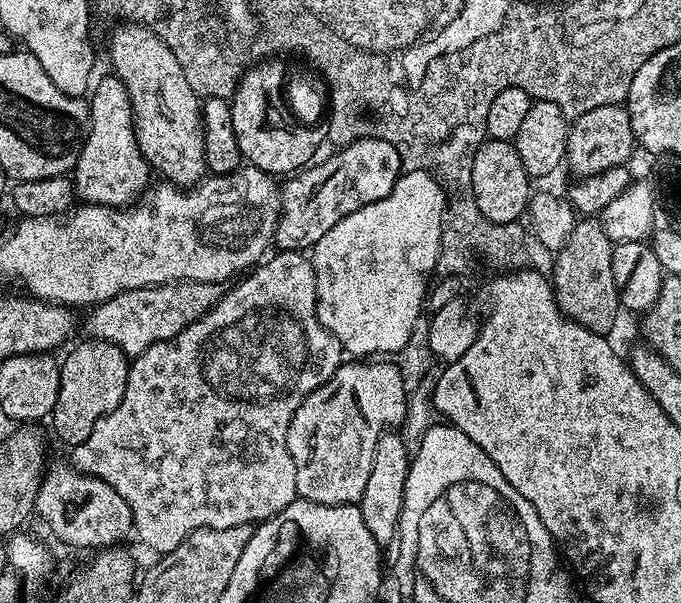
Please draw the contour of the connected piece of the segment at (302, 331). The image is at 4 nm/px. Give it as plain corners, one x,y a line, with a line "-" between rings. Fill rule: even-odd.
280,250
275,254
269,255
259,267
249,271
239,281
241,284
237,288
229,293
227,291
205,316
198,318
198,322
186,326
182,334
158,342
150,346
142,355
135,357
128,365
126,394
122,394
122,402
114,411
106,414
106,418
98,418
86,442
77,444
71,449
70,463
73,468
106,482
106,486
114,486
114,490
118,490
118,494
126,498
126,506
130,506
132,511
135,535
137,537
140,535
141,542
150,551
156,552
155,554
174,550
187,536
194,534
194,530
229,528
243,524
255,526
269,520
271,516
277,516
282,510
286,510
286,506
290,506
290,502
298,498
294,458
290,458
288,449
290,422
305,398
314,390
318,390
318,386
325,384
340,369
346,353
338,338
334,338
334,334
330,334
330,330
326,330
326,326
322,326
322,322
318,320
316,271
311,259
303,251

